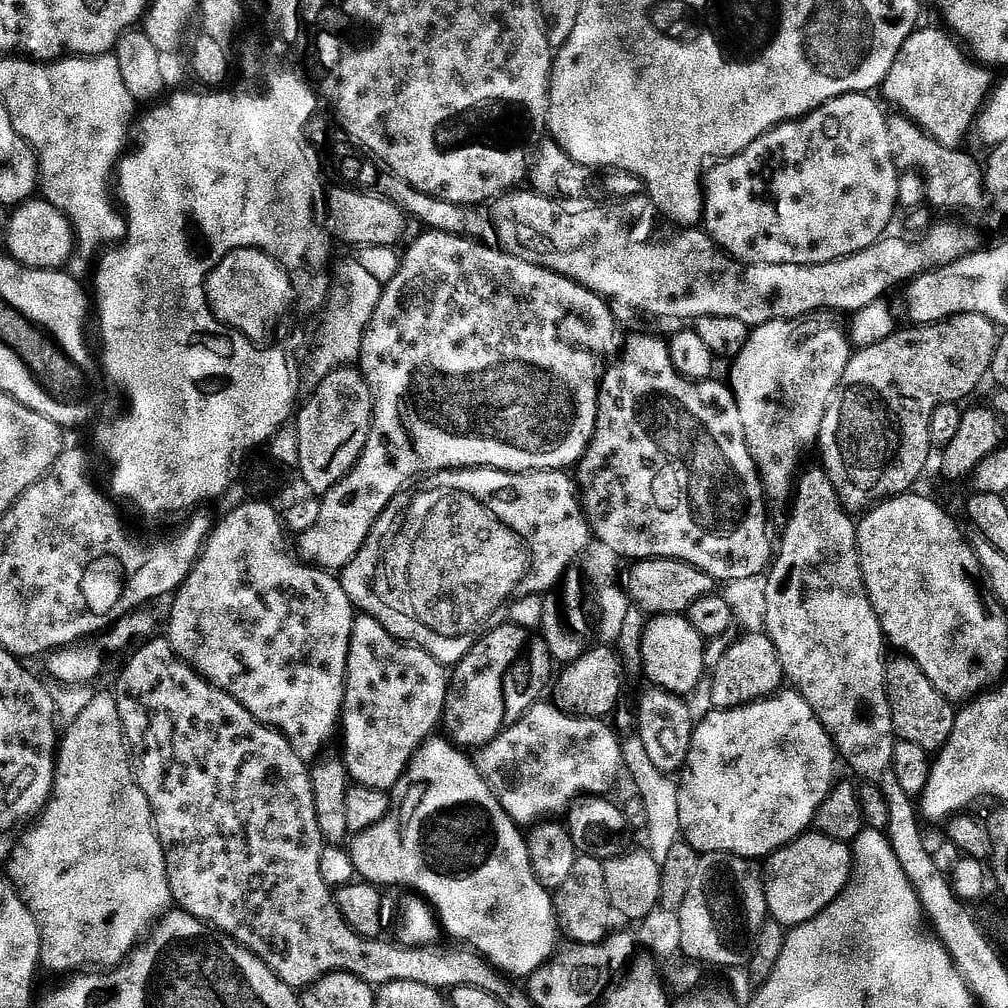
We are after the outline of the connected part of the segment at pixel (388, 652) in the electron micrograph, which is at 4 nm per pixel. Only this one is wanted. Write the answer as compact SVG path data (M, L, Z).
M372 622L364 624L355 629L352 645L348 651L348 674L346 683L344 685L344 710L342 713L342 732L344 728L344 754L342 754L342 761L344 767L347 768L347 774L359 787L372 789L391 789L391 784L399 778L404 772L404 767L408 764L408 759L412 756L412 751L431 734L435 728L441 723L444 715L444 699L448 695L448 686L450 683L449 673L444 673L444 668L439 663L441 662L437 657L431 656L419 646L409 646L394 636L389 636L381 624Z

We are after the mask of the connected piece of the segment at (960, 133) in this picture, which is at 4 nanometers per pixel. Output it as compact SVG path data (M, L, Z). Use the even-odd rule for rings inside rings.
M924 28L921 32L916 30L905 35L904 44L897 48L896 57L888 65L882 93L921 131L944 147L959 149L964 144L964 135L973 131L974 121L985 107L994 79L987 67L971 59L968 61L960 53L961 45L947 31L944 32Z

